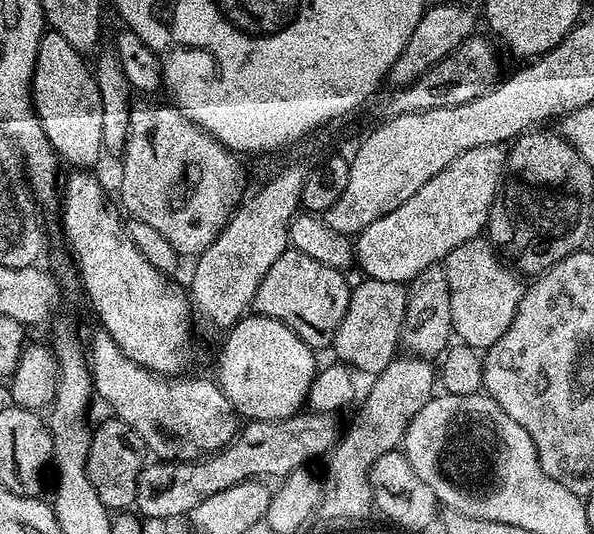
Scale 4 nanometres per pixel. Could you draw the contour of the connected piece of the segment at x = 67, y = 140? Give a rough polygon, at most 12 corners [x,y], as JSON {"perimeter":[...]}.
{"perimeter":[[48,29],[32,78],[42,133],[72,169],[104,151],[102,97],[81,52]]}

